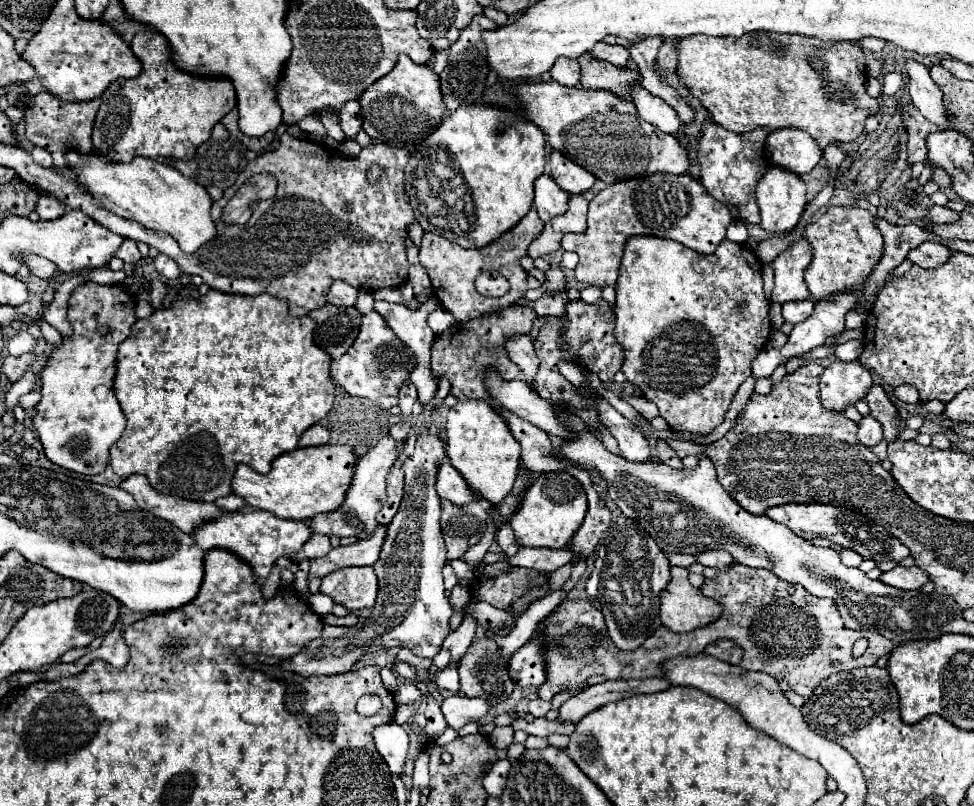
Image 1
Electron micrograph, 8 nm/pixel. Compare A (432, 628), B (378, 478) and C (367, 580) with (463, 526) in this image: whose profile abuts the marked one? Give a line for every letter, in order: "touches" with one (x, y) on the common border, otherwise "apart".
A: touches (442, 531)
B: apart
C: apart

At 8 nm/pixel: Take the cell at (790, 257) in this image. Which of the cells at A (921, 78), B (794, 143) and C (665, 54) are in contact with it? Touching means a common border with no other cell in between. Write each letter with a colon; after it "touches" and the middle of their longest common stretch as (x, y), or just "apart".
A: apart
B: apart
C: apart

